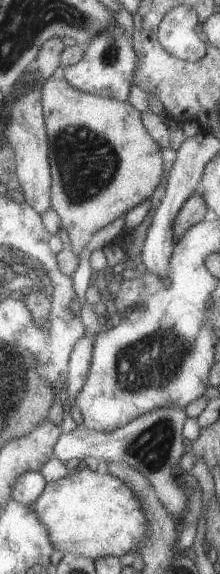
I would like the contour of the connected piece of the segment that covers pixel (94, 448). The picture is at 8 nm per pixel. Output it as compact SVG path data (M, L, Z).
M167 406L167 408L155 408L122 428L110 432L96 432L77 425L71 432L61 434L58 442L55 442L52 457L57 458L61 463L73 458L82 461L86 457L92 457L98 462L119 462L133 468L135 472L141 472L147 478L147 482L153 486L157 499L169 516L179 523L186 508L186 497L177 486L175 472L177 463L187 449L187 443L182 436L185 420L186 416L182 408Z

